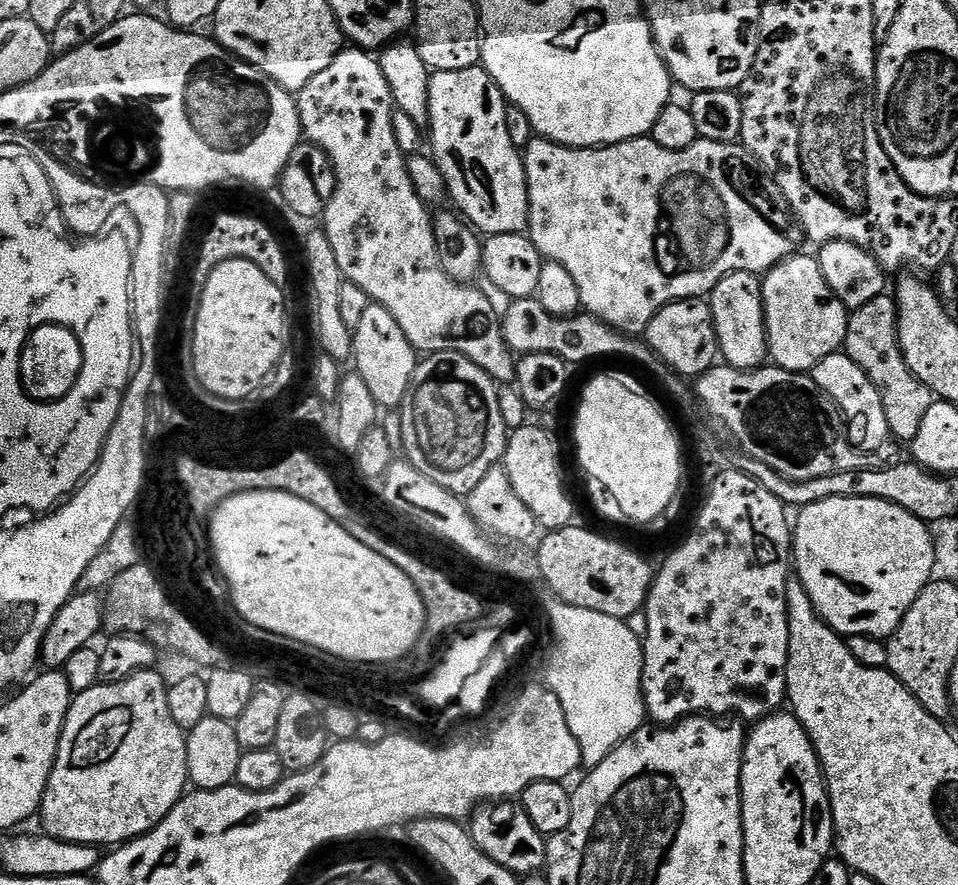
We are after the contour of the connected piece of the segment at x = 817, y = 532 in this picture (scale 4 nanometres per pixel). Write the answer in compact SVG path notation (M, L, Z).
M826 498L822 502L814 502L810 506L799 509L797 518L794 520L794 543L792 554L794 557L795 575L804 583L804 589L810 594L814 602L816 612L829 624L834 631L845 638L849 636L875 636L877 638L887 638L893 636L914 598L933 579L932 567L936 564L936 544L932 541L929 525L923 520L919 520L914 514L902 510L902 506L894 506L885 500L878 498Z

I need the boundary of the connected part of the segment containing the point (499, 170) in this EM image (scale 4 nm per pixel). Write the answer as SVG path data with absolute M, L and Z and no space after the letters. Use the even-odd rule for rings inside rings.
M482 67L467 68L466 70L446 70L445 72L432 72L428 77L428 122L427 131L432 131L432 149L430 155L435 160L438 170L444 179L444 187L450 200L453 200L455 211L477 233L485 237L494 234L514 234L515 232L527 233L528 231L528 183L526 182L526 170L524 169L524 158L521 149L510 142L510 130L506 130L506 110L510 107L500 87L490 78L490 74Z

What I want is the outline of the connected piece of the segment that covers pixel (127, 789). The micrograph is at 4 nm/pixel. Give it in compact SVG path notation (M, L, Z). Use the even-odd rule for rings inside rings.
M149 670L134 674L122 682L96 683L90 690L77 692L73 695L72 705L66 714L66 722L62 726L62 734L56 751L56 761L52 767L44 797L40 799L38 820L44 823L43 831L47 835L71 844L91 844L93 846L112 844L108 846L119 846L128 843L129 840L137 840L154 826L158 826L158 822L162 822L162 818L166 818L166 814L170 814L170 810L174 810L176 803L184 797L190 784L188 779L188 738L186 733L178 726L178 722L174 722L174 718L170 718L168 684L158 673L159 671Z

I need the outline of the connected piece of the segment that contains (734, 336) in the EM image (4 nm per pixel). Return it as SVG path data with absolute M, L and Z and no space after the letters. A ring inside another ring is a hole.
M735 272L708 293L706 303L716 331L716 347L729 368L749 372L769 359L768 336L764 332L764 290L762 280L754 272Z

